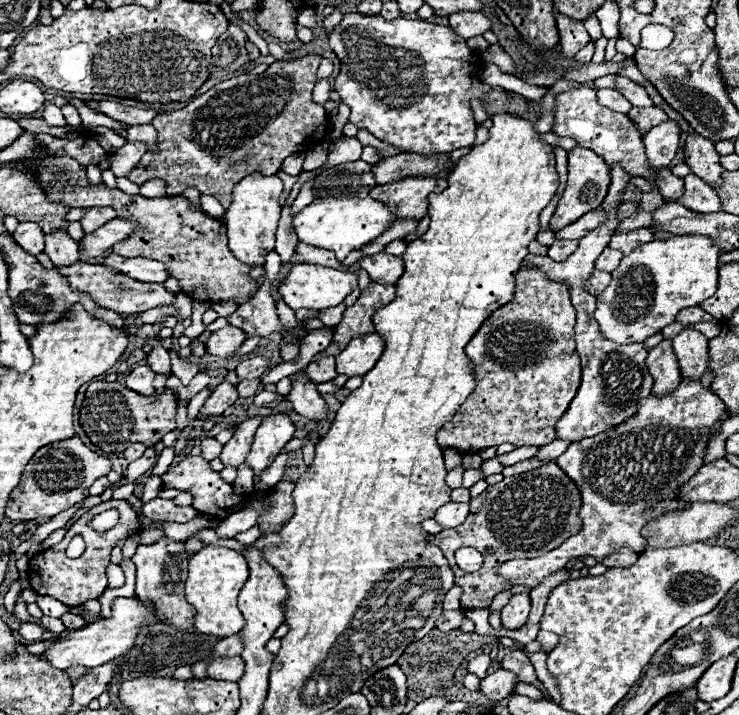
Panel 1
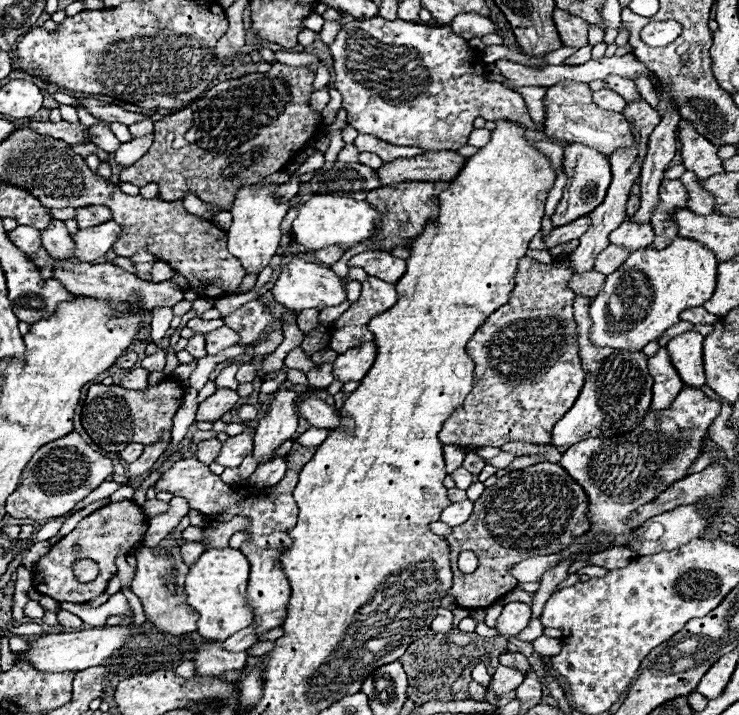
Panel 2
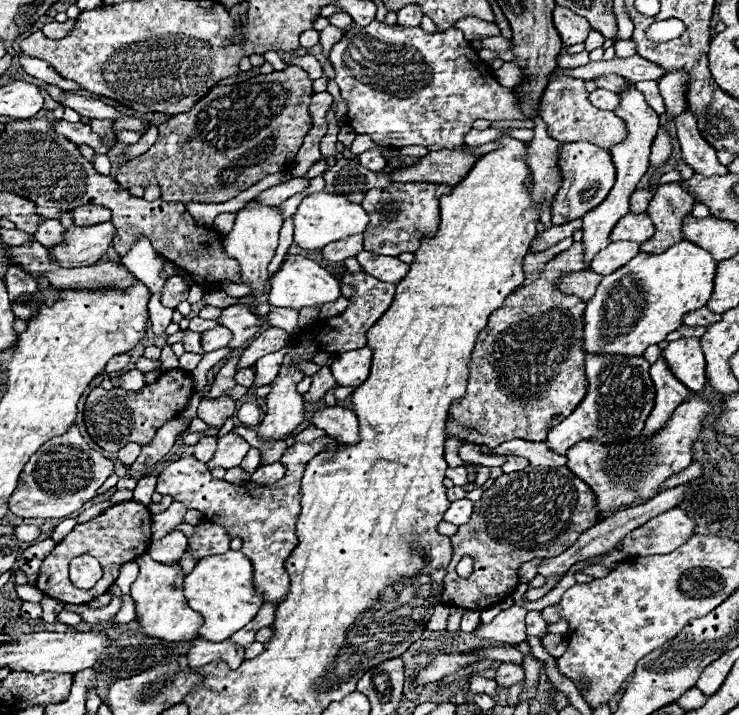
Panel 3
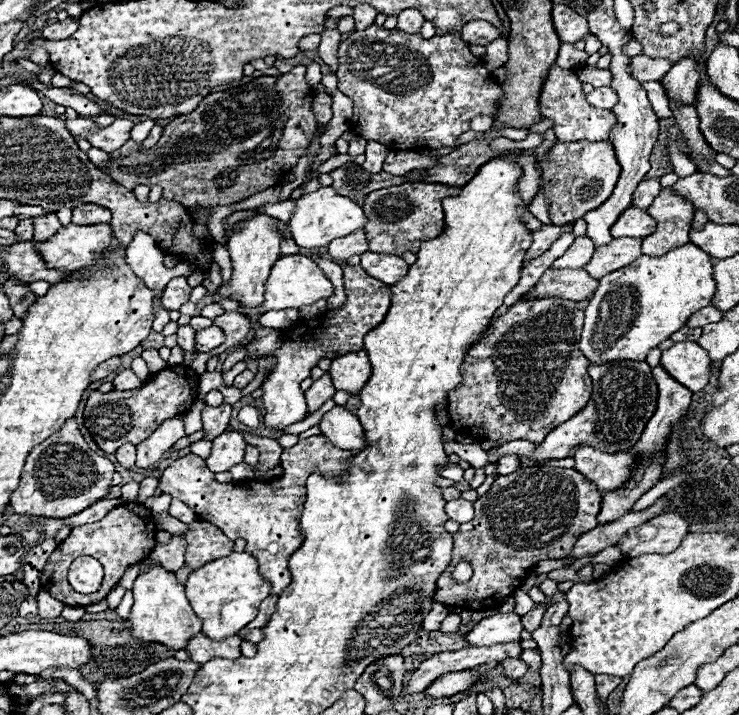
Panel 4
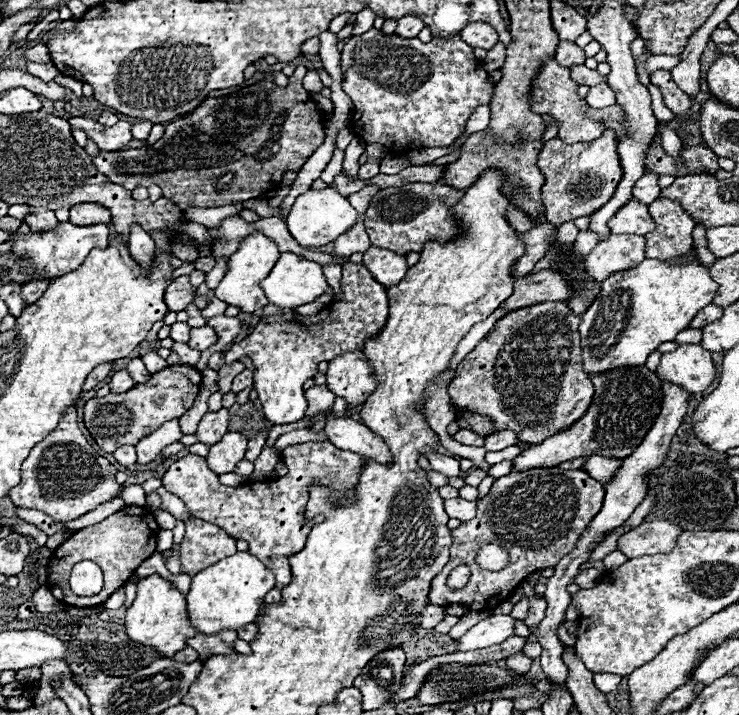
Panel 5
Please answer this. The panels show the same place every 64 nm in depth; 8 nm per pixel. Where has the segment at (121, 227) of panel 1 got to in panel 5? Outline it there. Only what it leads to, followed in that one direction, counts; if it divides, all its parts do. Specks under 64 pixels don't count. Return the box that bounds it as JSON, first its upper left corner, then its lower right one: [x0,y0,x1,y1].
[6,222,108,280]

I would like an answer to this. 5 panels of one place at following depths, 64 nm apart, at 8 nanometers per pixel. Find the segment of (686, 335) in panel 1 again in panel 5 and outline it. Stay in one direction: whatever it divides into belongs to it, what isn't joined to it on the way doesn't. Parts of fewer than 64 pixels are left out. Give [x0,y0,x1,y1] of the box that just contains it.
[656,344,716,394]

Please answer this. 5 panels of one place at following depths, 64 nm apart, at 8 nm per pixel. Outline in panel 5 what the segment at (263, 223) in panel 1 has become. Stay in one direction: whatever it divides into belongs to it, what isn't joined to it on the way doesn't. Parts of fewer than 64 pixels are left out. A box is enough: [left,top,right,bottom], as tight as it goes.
[214,232,280,314]

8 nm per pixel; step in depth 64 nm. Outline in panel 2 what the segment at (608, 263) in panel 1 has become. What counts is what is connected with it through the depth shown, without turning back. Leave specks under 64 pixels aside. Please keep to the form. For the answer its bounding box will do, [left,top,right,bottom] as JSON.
[594,246,632,274]

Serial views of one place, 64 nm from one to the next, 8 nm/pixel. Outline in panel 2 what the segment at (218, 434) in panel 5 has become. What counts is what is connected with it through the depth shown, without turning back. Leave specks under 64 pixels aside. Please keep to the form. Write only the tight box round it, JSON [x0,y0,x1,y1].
[196,388,238,422]

